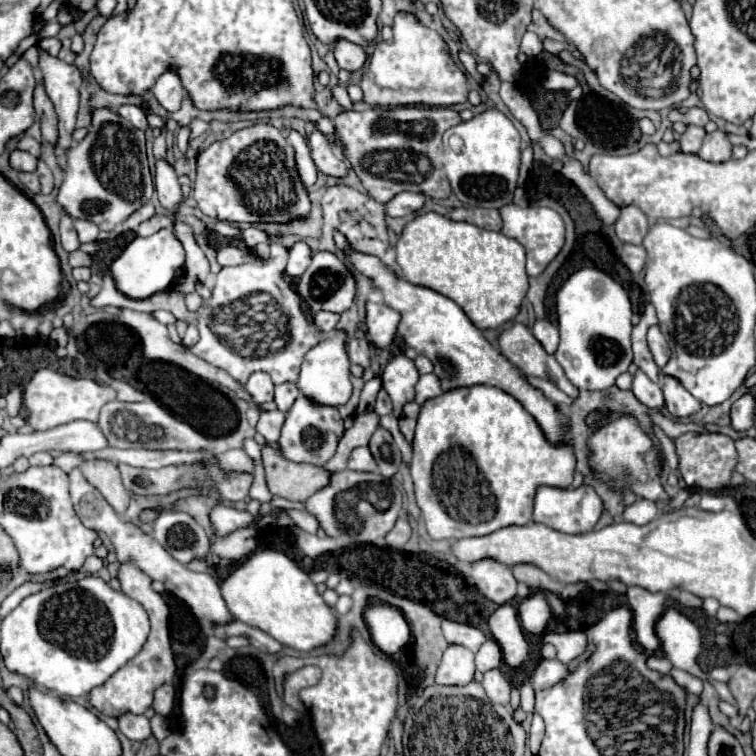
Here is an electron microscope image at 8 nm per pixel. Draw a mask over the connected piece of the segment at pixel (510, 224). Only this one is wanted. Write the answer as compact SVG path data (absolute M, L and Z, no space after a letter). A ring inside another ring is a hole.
M515 203L503 205L499 213L503 219L501 233L505 237L519 241L527 251L527 275L531 277L541 275L565 245L565 225L563 225L561 215L547 207L519 207Z

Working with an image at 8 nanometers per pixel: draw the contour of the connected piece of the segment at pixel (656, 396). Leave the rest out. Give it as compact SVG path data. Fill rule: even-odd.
M637 371L633 377L633 387L631 391L635 393L635 397L649 409L663 409L665 401L663 401L663 391L659 383L653 383L645 373Z

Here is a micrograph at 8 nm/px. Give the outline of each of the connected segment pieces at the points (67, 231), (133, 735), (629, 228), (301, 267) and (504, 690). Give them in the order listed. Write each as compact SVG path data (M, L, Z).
M67 215L61 217L61 243L63 243L65 251L75 251L81 247L79 237L73 227L73 217L67 217Z
M133 713L121 715L119 729L127 739L133 739L133 741L145 741L147 737L151 737L149 719L145 715L133 715Z
M633 205L623 207L619 219L615 221L615 233L623 243L641 245L643 237L647 235L647 229L649 229L647 217Z
M297 241L289 251L289 265L295 265L295 277L301 277L311 263L311 247L305 241Z
M491 669L485 673L483 677L483 689L489 697L491 703L501 703L501 705L509 705L509 693L511 693L511 685L509 681L503 677L503 673L499 669Z

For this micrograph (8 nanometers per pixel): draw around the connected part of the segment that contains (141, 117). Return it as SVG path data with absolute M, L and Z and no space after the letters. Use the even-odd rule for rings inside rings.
M123 105L123 107L119 107L117 109L117 113L123 117L123 119L127 119L127 121L131 121L137 129L147 129L149 125L147 125L147 115L143 113L143 109L139 109L139 107L135 107L135 105Z

